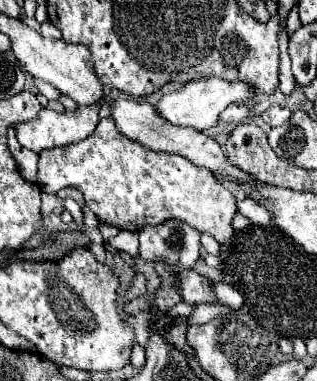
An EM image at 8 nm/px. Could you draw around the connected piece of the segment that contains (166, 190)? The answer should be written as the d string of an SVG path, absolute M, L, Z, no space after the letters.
M111 116L101 118L95 134L81 142L41 150L37 184L47 194L55 194L65 186L75 186L83 192L85 204L103 224L121 230L137 232L147 224L181 220L199 232L211 234L219 244L231 242L235 236L231 220L237 212L237 200L213 174L197 168L179 154L153 152L125 138Z

